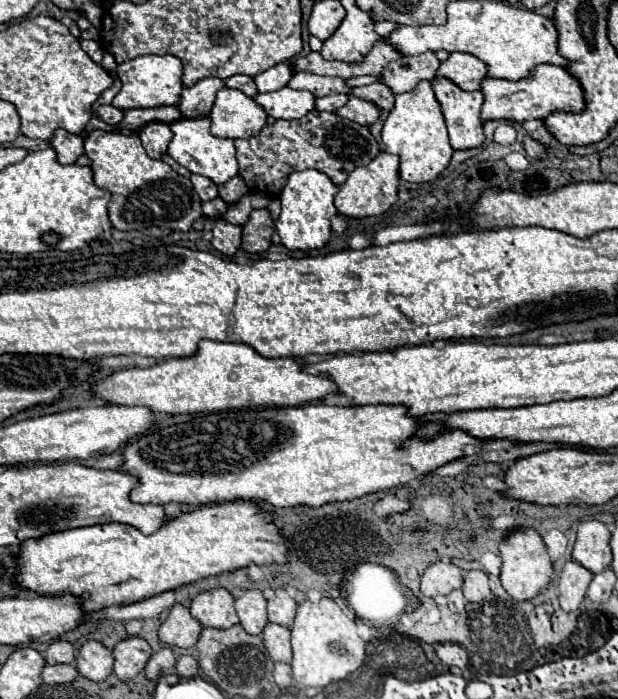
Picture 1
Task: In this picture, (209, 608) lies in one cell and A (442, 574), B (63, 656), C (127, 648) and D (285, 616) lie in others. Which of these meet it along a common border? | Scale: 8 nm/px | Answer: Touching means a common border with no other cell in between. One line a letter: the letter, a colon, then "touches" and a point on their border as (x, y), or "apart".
A: apart
B: apart
C: apart
D: apart

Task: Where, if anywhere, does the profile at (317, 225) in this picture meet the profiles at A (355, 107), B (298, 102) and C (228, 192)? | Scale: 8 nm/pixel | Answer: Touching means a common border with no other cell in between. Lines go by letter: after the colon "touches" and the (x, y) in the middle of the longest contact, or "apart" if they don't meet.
A: apart
B: apart
C: apart

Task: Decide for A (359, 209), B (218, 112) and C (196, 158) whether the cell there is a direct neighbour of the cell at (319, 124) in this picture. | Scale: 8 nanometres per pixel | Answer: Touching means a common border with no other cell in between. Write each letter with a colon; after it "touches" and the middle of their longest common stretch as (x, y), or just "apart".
A: touches (359, 166)
B: touches (250, 136)
C: touches (236, 157)

